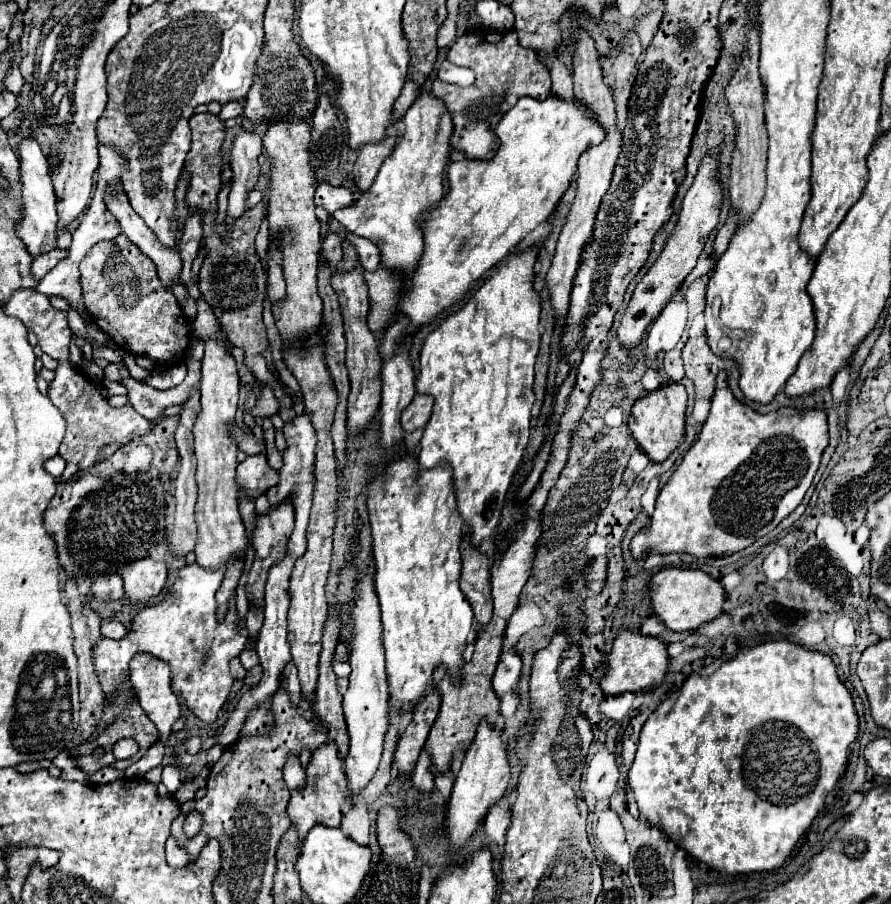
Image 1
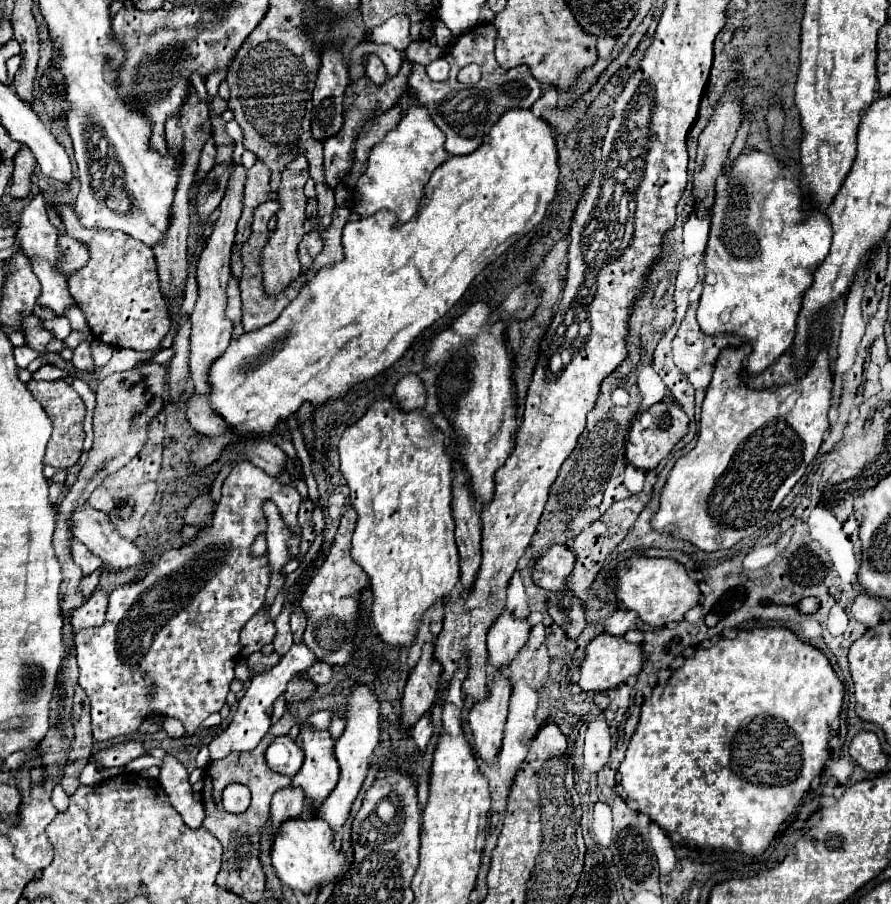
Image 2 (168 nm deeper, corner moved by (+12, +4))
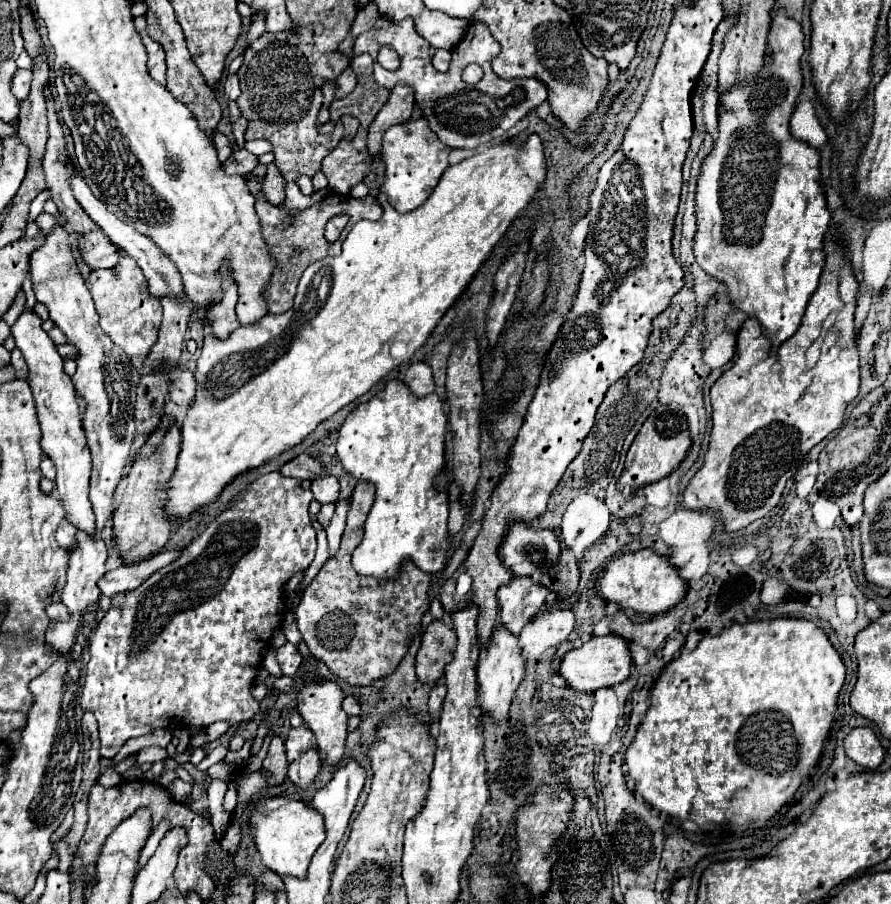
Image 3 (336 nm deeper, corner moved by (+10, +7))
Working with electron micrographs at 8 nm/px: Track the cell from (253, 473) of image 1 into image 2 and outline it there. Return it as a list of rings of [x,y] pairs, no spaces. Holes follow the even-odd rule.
[[[238,461],[230,475],[224,479],[222,483],[222,499],[216,507],[216,513],[214,513],[214,521],[212,521],[212,527],[208,529],[202,529],[196,533],[196,537],[186,543],[182,549],[172,549],[168,553],[162,555],[160,563],[140,581],[132,581],[132,583],[126,583],[122,587],[116,587],[112,593],[110,593],[110,603],[108,603],[108,613],[106,613],[106,623],[102,627],[94,627],[94,629],[80,629],[76,633],[76,661],[78,661],[78,669],[80,669],[80,677],[78,677],[78,685],[86,691],[86,695],[90,697],[90,703],[92,703],[92,733],[94,733],[94,739],[98,741],[104,741],[104,739],[112,739],[112,737],[120,737],[120,735],[130,735],[132,731],[136,731],[142,721],[152,715],[152,713],[162,713],[162,715],[168,715],[168,717],[174,717],[174,719],[180,719],[186,727],[188,733],[194,733],[202,721],[210,715],[210,713],[216,713],[222,709],[222,705],[226,703],[226,695],[228,695],[228,685],[230,681],[234,679],[234,657],[240,653],[240,643],[238,643],[238,635],[240,635],[240,629],[244,627],[244,623],[262,607],[264,603],[264,593],[266,593],[266,587],[268,587],[268,559],[266,557],[250,557],[250,545],[254,541],[254,537],[258,533],[264,533],[266,531],[266,517],[262,513],[262,501],[264,499],[270,499],[276,503],[276,507],[280,509],[284,521],[288,523],[288,527],[292,529],[292,539],[288,541],[288,547],[292,547],[292,557],[298,553],[298,543],[300,543],[300,527],[298,527],[298,505],[300,505],[300,495],[294,487],[290,485],[282,485],[278,483],[276,477],[270,477],[268,473],[264,473],[260,467],[252,465],[250,461]],[[148,685],[156,685],[156,695],[154,697],[148,697],[146,695],[146,687]]]

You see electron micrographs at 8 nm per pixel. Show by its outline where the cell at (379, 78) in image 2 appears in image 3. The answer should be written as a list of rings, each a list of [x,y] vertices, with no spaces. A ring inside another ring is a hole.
[[[384,16],[378,18],[378,24],[372,30],[356,38],[354,54],[370,54],[376,60],[382,46],[390,46],[398,54],[400,66],[398,70],[390,72],[382,68],[378,62],[374,62],[376,82],[384,88],[394,88],[396,82],[410,84],[416,92],[416,104],[420,106],[428,126],[450,148],[476,150],[482,144],[498,140],[518,120],[522,120],[526,114],[536,110],[546,100],[546,88],[536,78],[502,80],[500,76],[496,76],[490,62],[494,56],[498,56],[500,44],[494,40],[490,30],[480,22],[470,24],[466,36],[454,48],[454,56],[452,56],[452,64],[448,72],[438,72],[432,66],[430,56],[428,56],[428,44],[422,36],[418,36],[418,32],[414,30],[414,22],[410,18],[402,22],[390,22]],[[472,62],[476,62],[484,70],[484,78],[474,86],[462,82],[460,78],[462,70]]]

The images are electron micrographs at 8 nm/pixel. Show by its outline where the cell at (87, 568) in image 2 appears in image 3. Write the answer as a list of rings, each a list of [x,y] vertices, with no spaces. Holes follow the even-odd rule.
[[[62,520],[60,526],[58,526],[58,532],[56,532],[56,540],[66,552],[70,552],[70,548],[74,548],[72,546],[74,544],[74,536],[76,536],[76,528],[68,520]]]

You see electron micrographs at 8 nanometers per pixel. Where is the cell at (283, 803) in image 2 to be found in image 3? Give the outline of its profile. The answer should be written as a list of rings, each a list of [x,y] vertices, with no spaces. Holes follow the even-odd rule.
[[[312,744],[312,746],[308,748],[308,752],[304,752],[298,760],[294,760],[294,762],[290,764],[290,768],[288,768],[290,782],[292,782],[296,788],[308,788],[308,786],[314,782],[318,770],[320,770],[320,764],[322,764],[322,762],[320,762],[318,750],[316,750],[316,746]]]

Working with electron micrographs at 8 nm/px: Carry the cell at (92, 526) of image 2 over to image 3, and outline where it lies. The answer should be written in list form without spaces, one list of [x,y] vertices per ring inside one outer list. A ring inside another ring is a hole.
[[[22,312],[22,316],[12,326],[12,336],[16,346],[22,350],[28,370],[30,370],[30,388],[34,394],[34,402],[38,408],[38,420],[42,428],[42,450],[48,458],[54,460],[58,476],[56,476],[56,490],[60,494],[60,502],[66,510],[66,518],[78,528],[86,530],[86,534],[94,532],[96,520],[92,512],[92,504],[88,500],[88,482],[90,482],[90,450],[86,448],[86,436],[80,420],[80,410],[74,394],[74,384],[68,374],[62,370],[62,358],[58,356],[54,342],[42,330],[42,320],[34,312]]]

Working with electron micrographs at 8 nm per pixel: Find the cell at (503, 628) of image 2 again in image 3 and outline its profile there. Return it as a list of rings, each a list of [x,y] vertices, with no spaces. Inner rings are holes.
[[[512,576],[508,584],[498,588],[500,622],[514,634],[526,626],[546,602],[548,588],[534,582],[530,576]]]

